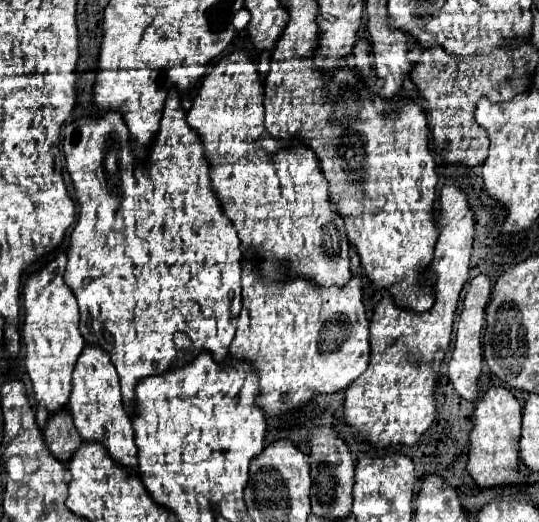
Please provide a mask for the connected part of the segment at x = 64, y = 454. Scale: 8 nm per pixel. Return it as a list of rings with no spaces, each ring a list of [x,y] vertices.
[[[62,411],[62,415],[54,415],[54,419],[48,419],[46,429],[44,429],[44,441],[48,445],[48,451],[60,463],[68,463],[72,459],[82,439],[72,423],[70,411]]]

